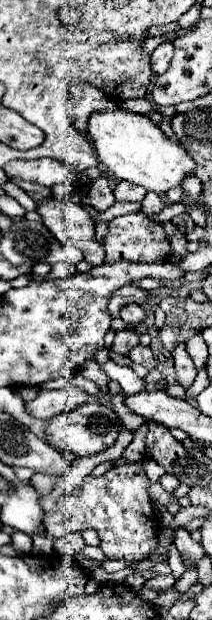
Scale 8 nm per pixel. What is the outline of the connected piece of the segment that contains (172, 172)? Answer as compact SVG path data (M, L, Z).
M120 107L114 111L92 113L92 117L88 119L86 137L92 141L98 161L114 177L142 185L148 191L156 191L160 195L164 195L172 187L178 187L184 175L192 173L192 169L196 167L188 153L178 143L168 139L150 117L130 113Z

